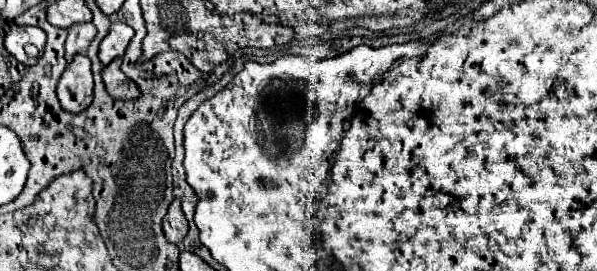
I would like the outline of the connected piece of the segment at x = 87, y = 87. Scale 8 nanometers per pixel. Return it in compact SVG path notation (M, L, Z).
M76 55L72 63L66 65L60 81L58 81L58 99L62 109L70 113L82 113L92 103L92 71L86 55Z

